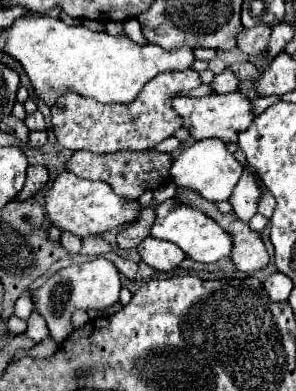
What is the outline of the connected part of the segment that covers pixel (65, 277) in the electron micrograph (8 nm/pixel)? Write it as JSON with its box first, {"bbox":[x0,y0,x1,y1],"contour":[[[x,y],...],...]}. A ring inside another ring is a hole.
{"bbox":[31,257,121,343],"contour":[[[97,257],[87,263],[73,263],[65,269],[59,269],[55,275],[51,275],[39,289],[31,293],[31,301],[39,315],[43,315],[51,337],[59,343],[65,341],[71,333],[71,315],[79,309],[91,311],[91,309],[105,309],[119,301],[121,291],[121,279],[115,265],[103,257]]]}

